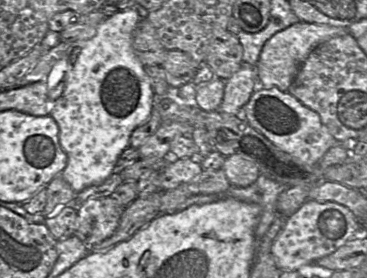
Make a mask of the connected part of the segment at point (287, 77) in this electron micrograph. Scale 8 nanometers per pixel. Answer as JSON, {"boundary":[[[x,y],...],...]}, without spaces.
{"boundary":[[[302,21],[275,33],[264,44],[256,65],[258,70],[258,86],[264,88],[277,87],[280,91],[287,92],[302,63],[317,45],[331,38],[344,36],[348,33],[349,30],[345,27]]]}

